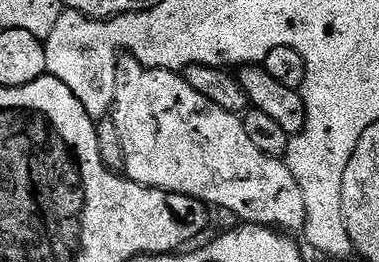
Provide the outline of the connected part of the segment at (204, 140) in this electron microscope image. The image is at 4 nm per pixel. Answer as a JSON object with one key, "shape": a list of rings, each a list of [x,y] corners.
{"shape":[[[120,57],[115,64],[113,117],[121,135],[121,148],[125,148],[123,170],[137,184],[193,196],[208,207],[226,210],[234,217],[236,214],[243,224],[270,226],[276,232],[302,231],[306,227],[305,196],[301,196],[301,184],[293,180],[286,161],[265,156],[261,148],[250,142],[240,115],[217,108],[213,100],[205,100],[176,71],[148,70],[133,57]]]}

